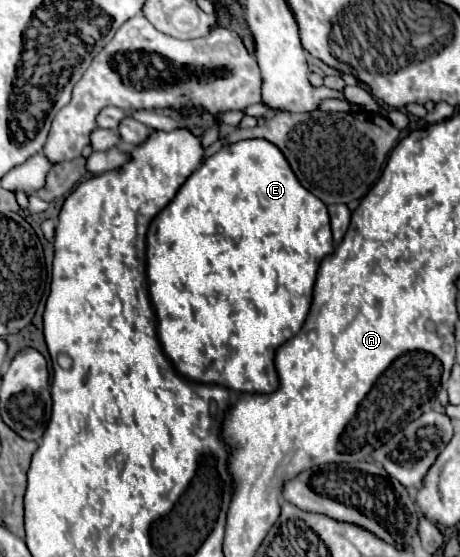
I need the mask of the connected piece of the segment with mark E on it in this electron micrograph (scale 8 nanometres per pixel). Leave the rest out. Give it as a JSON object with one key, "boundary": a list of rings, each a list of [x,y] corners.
{"boundary":[[[244,139],[244,141],[236,141],[232,145],[222,147],[218,153],[208,157],[184,181],[184,185],[174,195],[174,199],[152,219],[150,229],[148,229],[148,283],[150,283],[152,303],[158,315],[158,337],[160,337],[164,353],[174,363],[178,373],[182,373],[184,377],[192,381],[220,383],[224,387],[230,387],[234,391],[244,391],[244,393],[276,391],[278,375],[274,369],[274,353],[282,343],[286,343],[290,337],[294,337],[300,331],[310,311],[312,289],[316,283],[320,261],[324,259],[324,255],[330,255],[332,251],[334,251],[334,245],[332,245],[330,217],[328,217],[326,205],[300,185],[286,157],[274,143],[266,139]]]}

